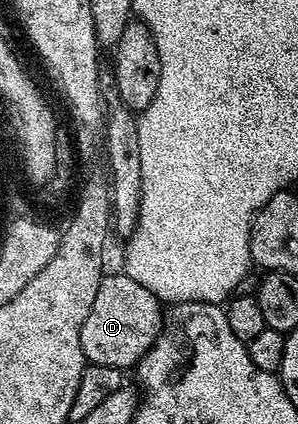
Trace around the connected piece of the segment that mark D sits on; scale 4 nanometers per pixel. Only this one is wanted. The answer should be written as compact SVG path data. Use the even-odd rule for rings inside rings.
M125 273L118 275L103 274L100 289L96 289L96 301L92 301L92 309L88 309L88 317L84 317L84 325L80 329L80 349L84 353L87 364L112 365L123 369L137 368L148 353L148 349L158 339L164 322L163 304L140 281L132 281Z

